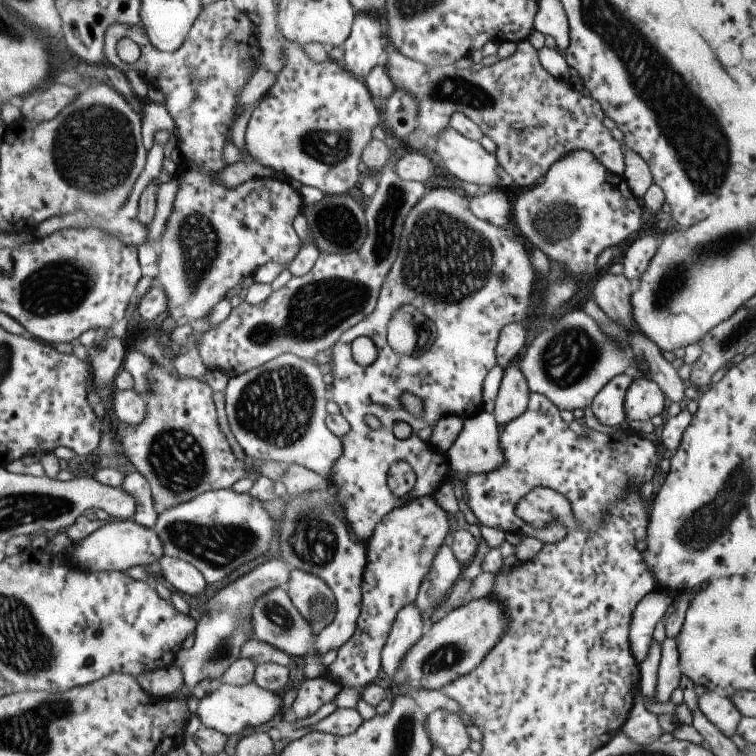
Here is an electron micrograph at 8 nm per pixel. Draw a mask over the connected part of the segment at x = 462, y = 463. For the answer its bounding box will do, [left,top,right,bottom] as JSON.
[444,413,503,476]

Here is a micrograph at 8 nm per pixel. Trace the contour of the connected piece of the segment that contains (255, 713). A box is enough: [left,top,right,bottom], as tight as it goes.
[191,682,283,737]

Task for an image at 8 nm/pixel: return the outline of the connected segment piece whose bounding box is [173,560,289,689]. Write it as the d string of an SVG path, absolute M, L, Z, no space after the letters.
M267 560L208 600L207 613L201 615L194 629L193 646L181 648L174 656L173 666L180 671L182 682L189 689L193 689L197 684L205 685L211 679L219 680L220 675L236 660L240 647L248 639L253 639L250 632L252 603L262 593L287 583L288 574L288 569L281 560Z

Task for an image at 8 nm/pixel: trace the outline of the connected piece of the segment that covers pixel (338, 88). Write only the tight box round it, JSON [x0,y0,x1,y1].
[244,29,381,195]

